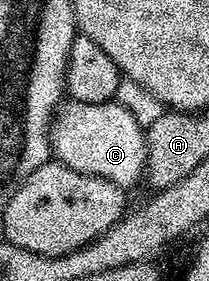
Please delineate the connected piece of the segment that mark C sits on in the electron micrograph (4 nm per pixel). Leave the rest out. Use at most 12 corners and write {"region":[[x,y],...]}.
{"region":[[115,99],[65,103],[50,152],[125,190],[148,167],[145,129]]}

